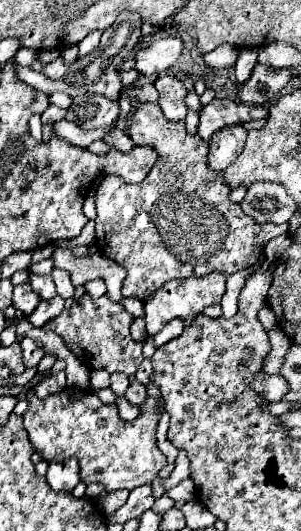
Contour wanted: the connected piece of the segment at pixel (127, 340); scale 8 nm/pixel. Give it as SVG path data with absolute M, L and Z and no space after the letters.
M83 293L79 299L71 303L71 307L63 309L59 317L51 319L43 329L55 331L67 345L75 357L87 365L87 369L107 369L109 373L121 371L129 377L135 375L139 363L143 361L143 343L135 343L129 335L133 317L123 309L121 303L111 301L107 295L93 299L89 293Z

